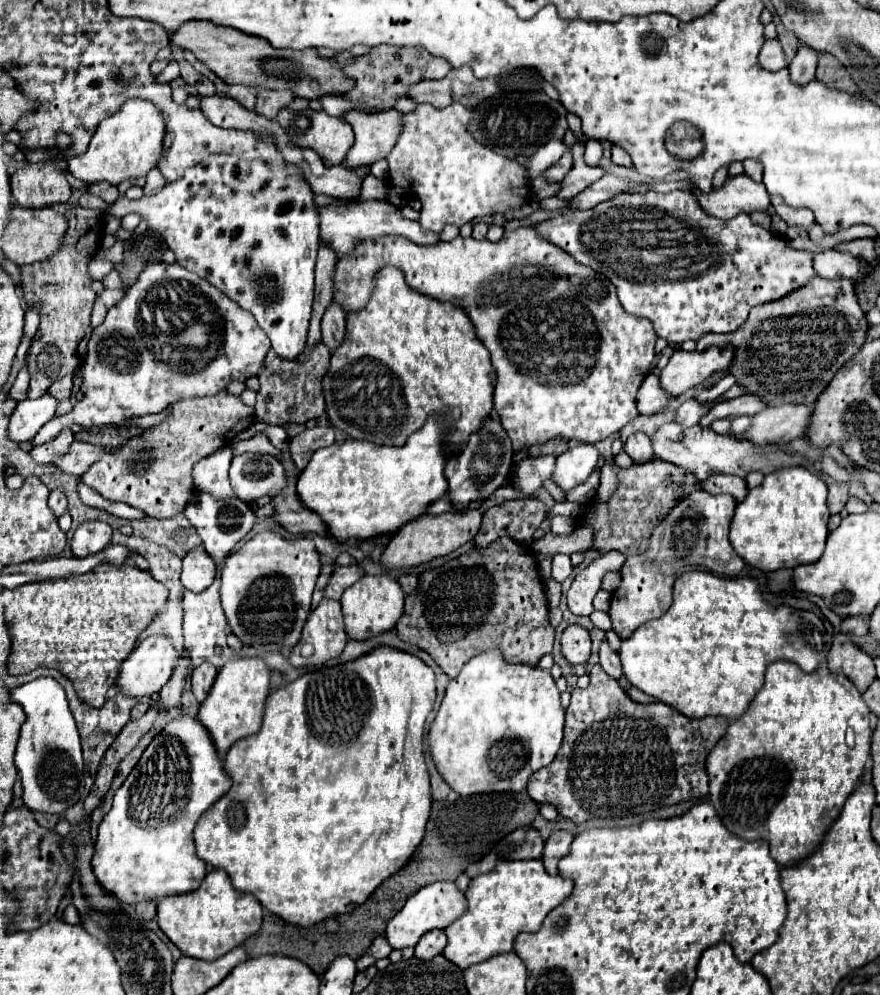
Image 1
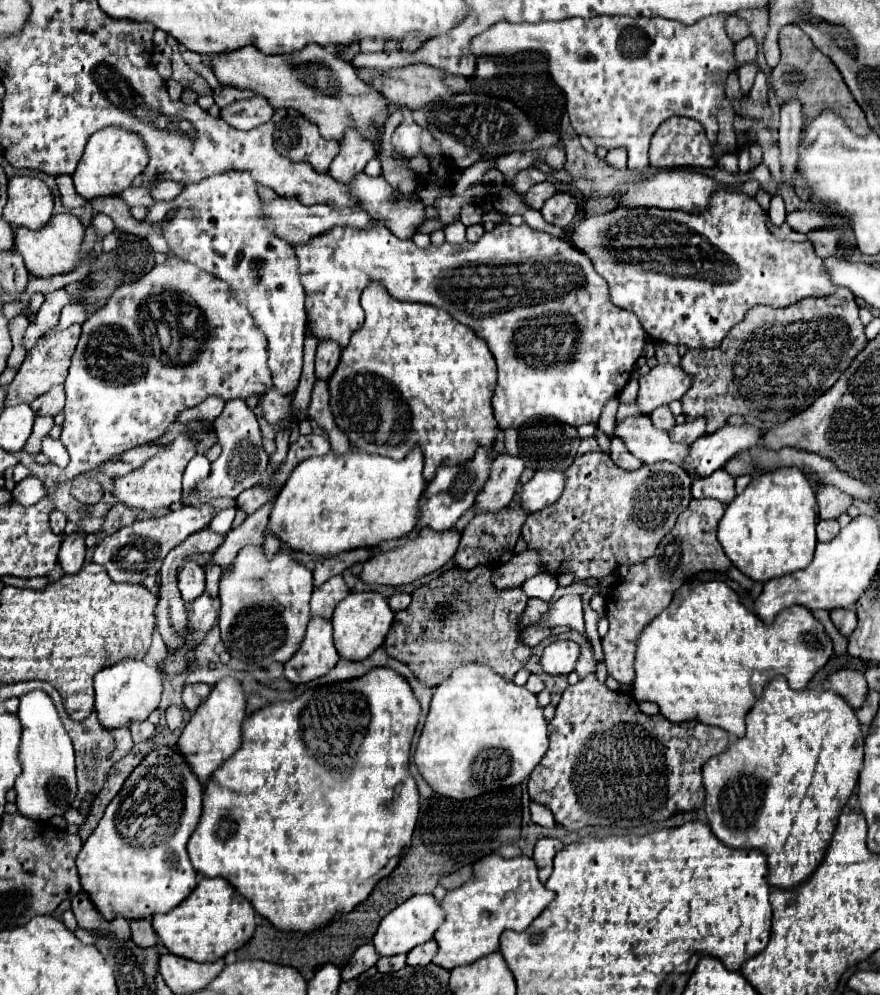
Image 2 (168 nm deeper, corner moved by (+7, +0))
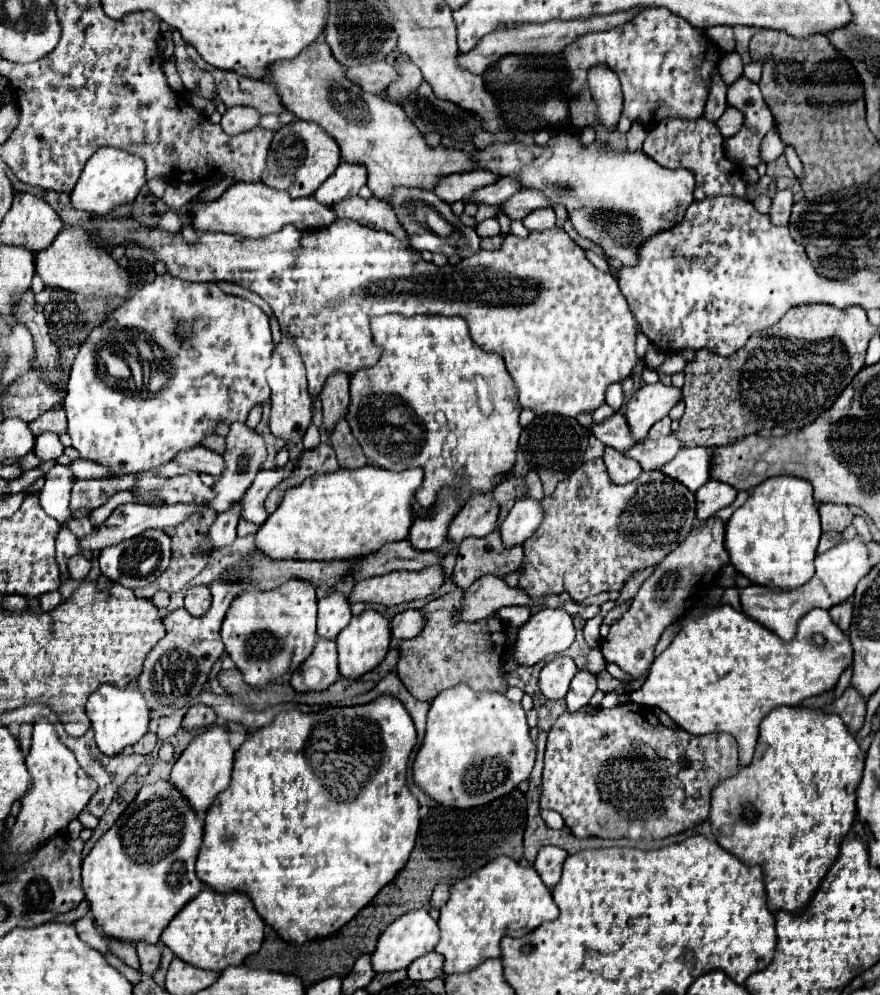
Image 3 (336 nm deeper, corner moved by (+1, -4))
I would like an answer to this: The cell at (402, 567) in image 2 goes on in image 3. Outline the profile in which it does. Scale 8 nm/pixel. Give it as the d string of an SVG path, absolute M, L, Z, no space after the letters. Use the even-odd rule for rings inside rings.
M428 565L420 571L392 571L378 577L362 579L354 585L352 595L348 597L350 603L364 601L364 603L382 603L382 605L396 605L402 601L424 599L440 589L444 581L442 565Z

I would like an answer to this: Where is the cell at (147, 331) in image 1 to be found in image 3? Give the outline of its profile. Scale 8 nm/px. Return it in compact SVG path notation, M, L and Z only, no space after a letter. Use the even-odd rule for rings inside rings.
M170 273L158 275L152 283L146 283L140 291L136 291L134 297L128 297L118 309L114 309L108 319L98 325L88 339L80 345L80 351L76 355L70 383L68 383L68 395L64 399L64 411L68 415L68 435L72 439L72 447L80 453L82 459L90 459L102 467L108 467L114 475L128 475L128 473L142 473L148 471L160 463L170 461L178 451L200 445L202 437L214 433L214 425L218 421L246 421L248 413L256 405L264 405L270 401L270 387L266 383L266 367L270 365L270 351L272 351L272 333L266 319L266 313L236 295L224 293L216 283L192 283L184 281L180 277L174 277Z

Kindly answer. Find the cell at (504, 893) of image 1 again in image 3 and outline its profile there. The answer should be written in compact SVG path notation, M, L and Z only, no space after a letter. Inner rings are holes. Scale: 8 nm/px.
M504 855L496 857L488 865L474 871L470 877L456 881L452 885L452 895L450 895L448 903L440 907L438 925L440 925L442 935L440 935L440 941L436 945L436 951L444 955L444 973L446 975L466 973L490 957L500 957L500 953L502 953L500 939L504 935L522 937L522 935L534 931L538 925L542 925L546 921L554 921L556 917L558 917L558 905L554 903L550 889L542 883L536 869L522 867L520 863L516 863L514 859L504 857Z

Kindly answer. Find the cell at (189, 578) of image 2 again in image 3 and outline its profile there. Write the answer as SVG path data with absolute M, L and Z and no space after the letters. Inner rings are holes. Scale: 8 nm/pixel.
M190 585L184 597L184 609L190 615L202 615L210 607L210 589L208 585Z

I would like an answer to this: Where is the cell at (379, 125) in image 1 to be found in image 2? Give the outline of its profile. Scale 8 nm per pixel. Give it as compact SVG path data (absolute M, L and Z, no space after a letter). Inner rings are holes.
M348 131L346 139L342 141L340 153L330 163L328 173L338 183L348 185L348 179L352 179L352 175L362 173L364 167L366 167L366 163L370 159L374 159L374 157L376 157L376 147L370 141L366 141L360 133Z

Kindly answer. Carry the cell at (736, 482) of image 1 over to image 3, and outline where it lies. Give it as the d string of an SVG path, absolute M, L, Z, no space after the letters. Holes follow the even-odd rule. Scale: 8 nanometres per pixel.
M710 479L710 483L706 483L706 487L700 487L696 491L696 515L698 519L708 519L712 517L716 511L732 505L732 501L736 499L736 489Z

